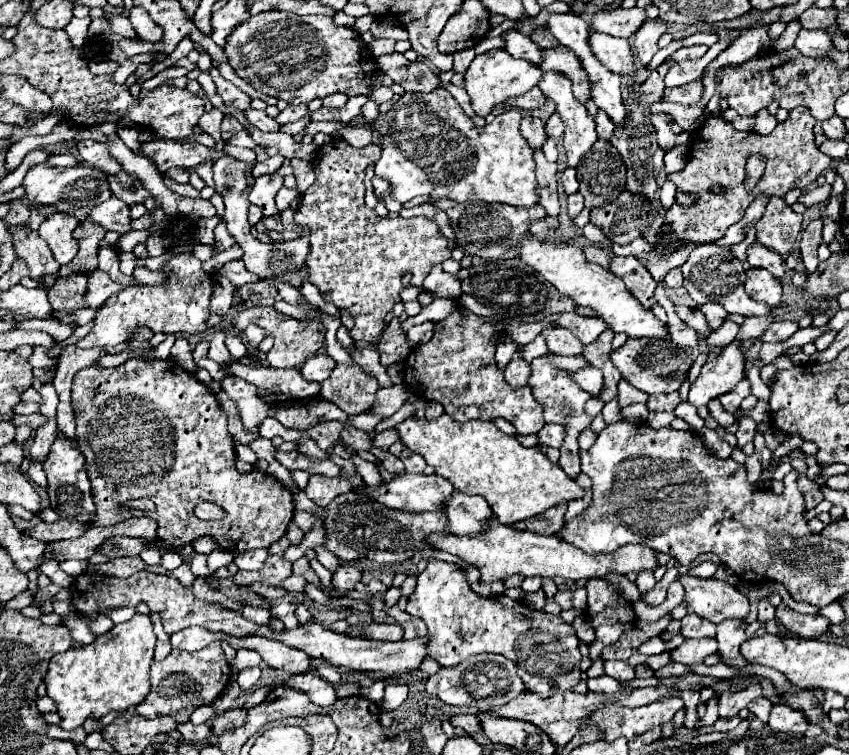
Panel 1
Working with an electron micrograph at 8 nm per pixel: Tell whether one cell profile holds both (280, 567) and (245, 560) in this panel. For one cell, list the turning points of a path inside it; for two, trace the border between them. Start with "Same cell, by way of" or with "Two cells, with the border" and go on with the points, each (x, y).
Two cells, with the border (239, 570), (261, 570), (264, 567), (266, 558), (268, 557), (268, 549)

